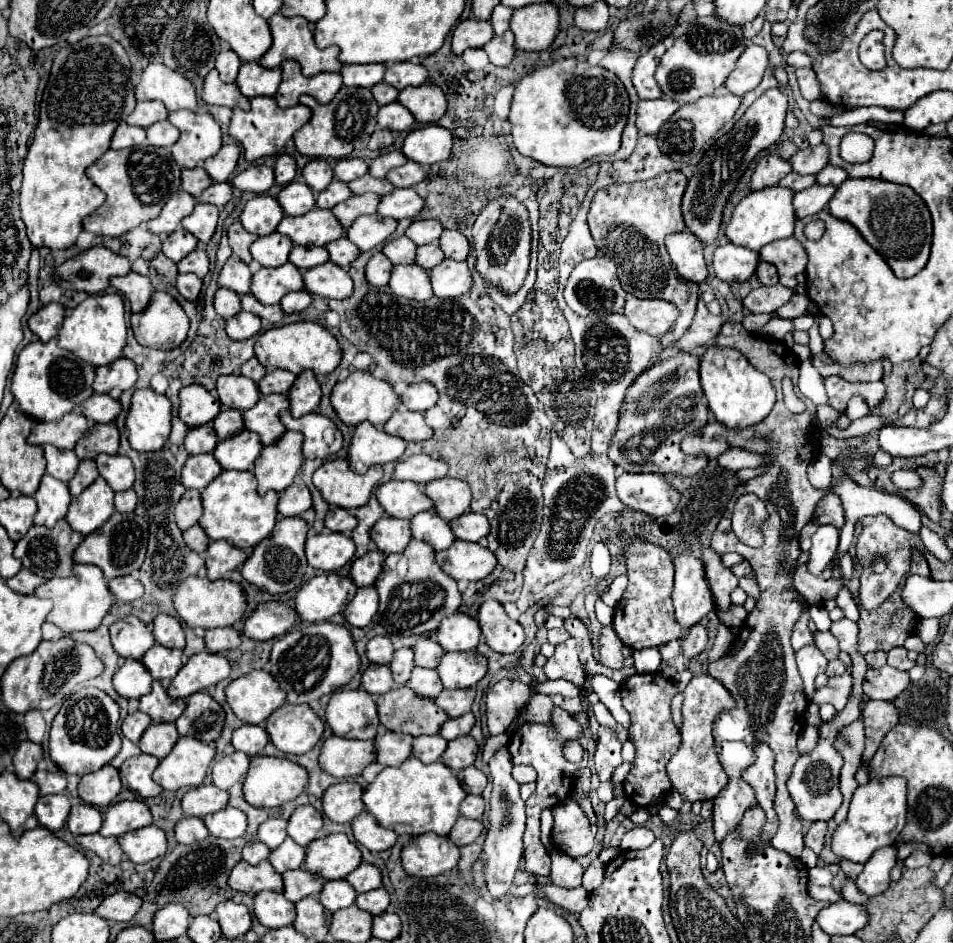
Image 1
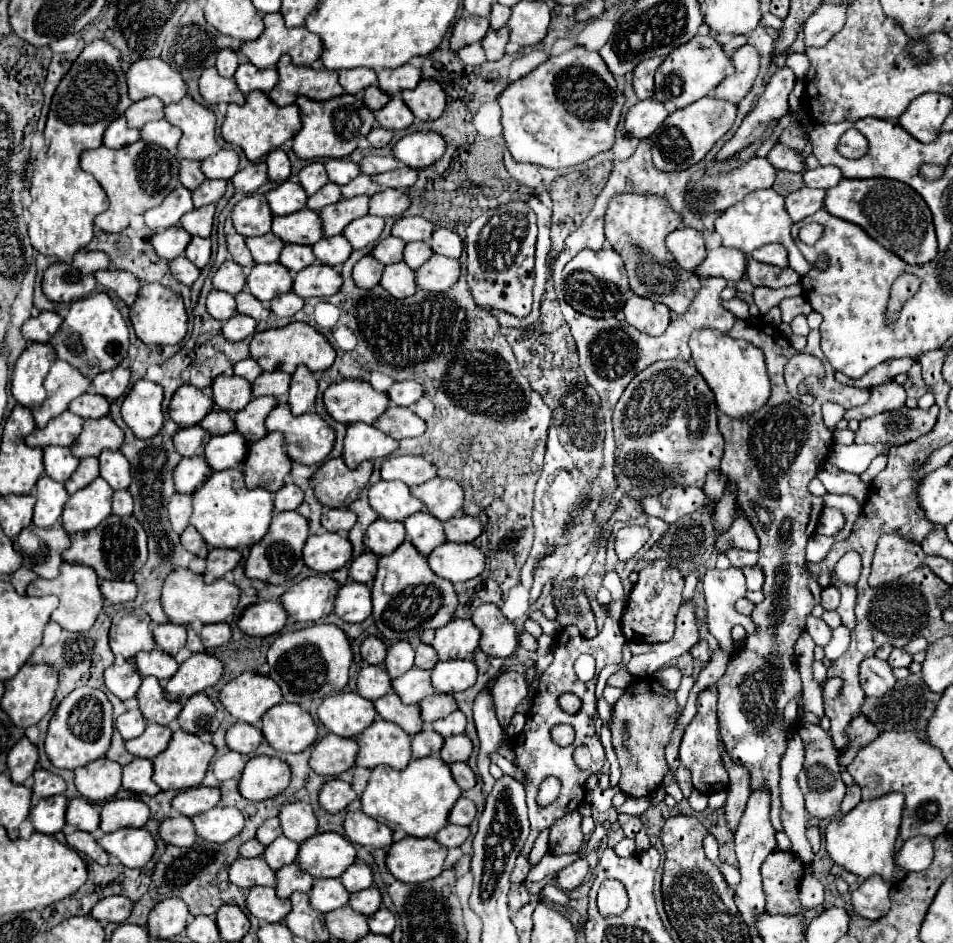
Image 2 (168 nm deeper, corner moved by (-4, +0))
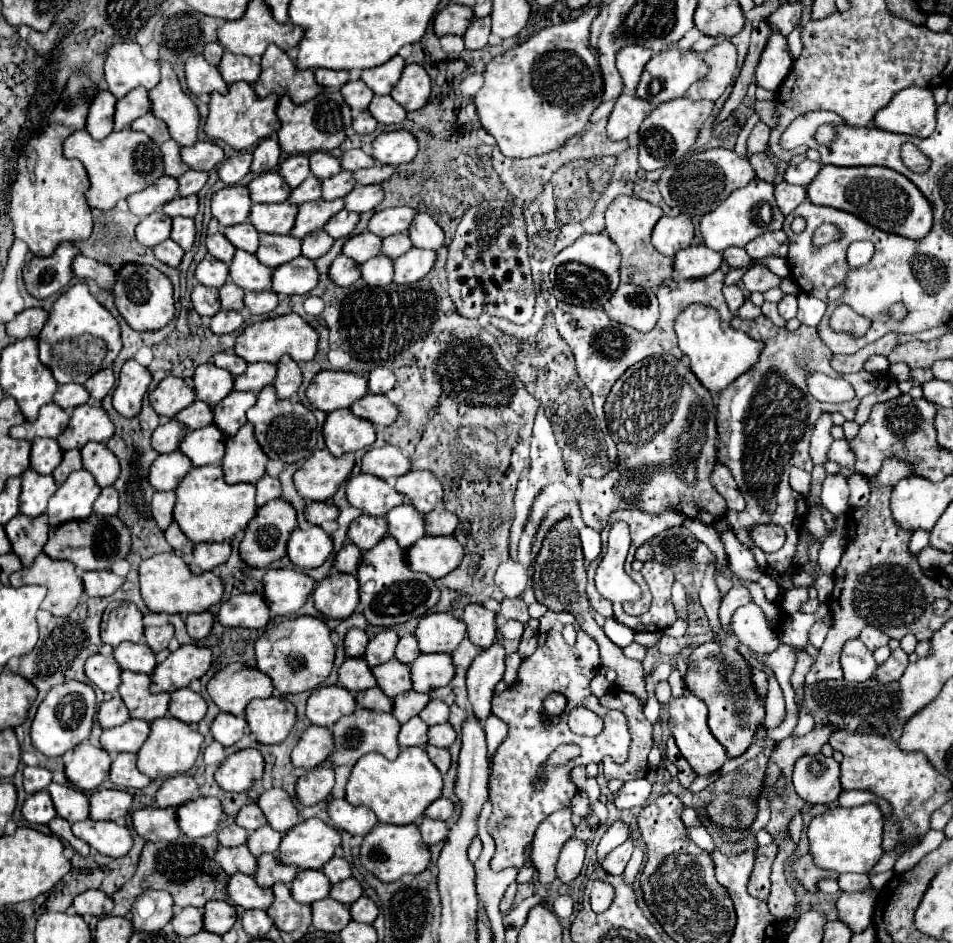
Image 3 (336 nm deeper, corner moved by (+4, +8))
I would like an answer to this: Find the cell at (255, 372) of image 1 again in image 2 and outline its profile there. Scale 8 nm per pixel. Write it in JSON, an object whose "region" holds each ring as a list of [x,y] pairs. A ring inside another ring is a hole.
{"region":[[[245,358],[245,360],[241,360],[241,362],[237,362],[237,364],[233,366],[233,372],[235,372],[237,376],[245,378],[247,382],[253,382],[253,380],[257,378],[257,374],[261,374],[263,370],[259,368],[259,364],[257,364],[253,358]]]}

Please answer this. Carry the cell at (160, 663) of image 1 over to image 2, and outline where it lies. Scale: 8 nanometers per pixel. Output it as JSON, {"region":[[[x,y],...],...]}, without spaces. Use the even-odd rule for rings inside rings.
{"region":[[[157,648],[151,650],[151,652],[137,652],[133,662],[135,662],[139,676],[155,676],[159,680],[171,678],[179,668],[179,664],[175,662],[173,656],[157,650]]]}

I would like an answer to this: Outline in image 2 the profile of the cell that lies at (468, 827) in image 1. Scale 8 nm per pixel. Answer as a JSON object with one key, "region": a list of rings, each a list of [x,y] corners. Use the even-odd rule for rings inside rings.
{"region":[[[447,824],[445,828],[441,828],[441,830],[435,834],[435,840],[437,840],[441,846],[445,846],[445,848],[453,848],[453,846],[461,846],[467,836],[469,836],[469,828],[467,828],[467,826]]]}

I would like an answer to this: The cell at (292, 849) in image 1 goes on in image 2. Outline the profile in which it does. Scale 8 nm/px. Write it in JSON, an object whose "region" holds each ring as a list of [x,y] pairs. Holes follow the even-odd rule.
{"region":[[[279,836],[265,848],[263,858],[265,858],[265,862],[269,864],[271,870],[277,870],[277,868],[281,868],[285,864],[295,862],[297,852],[299,852],[299,846],[295,842],[291,842],[285,836]]]}

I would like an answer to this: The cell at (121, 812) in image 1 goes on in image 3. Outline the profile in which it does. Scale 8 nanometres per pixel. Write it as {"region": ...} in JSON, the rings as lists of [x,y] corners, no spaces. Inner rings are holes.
{"region":[[[99,790],[91,796],[91,814],[93,820],[119,820],[125,818],[131,810],[133,796],[125,790]]]}

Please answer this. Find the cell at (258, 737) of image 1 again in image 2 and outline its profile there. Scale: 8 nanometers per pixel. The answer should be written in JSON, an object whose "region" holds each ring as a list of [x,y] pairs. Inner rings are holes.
{"region":[[[237,722],[227,730],[225,742],[227,742],[229,750],[233,750],[233,752],[251,754],[263,742],[263,732],[253,724]]]}

